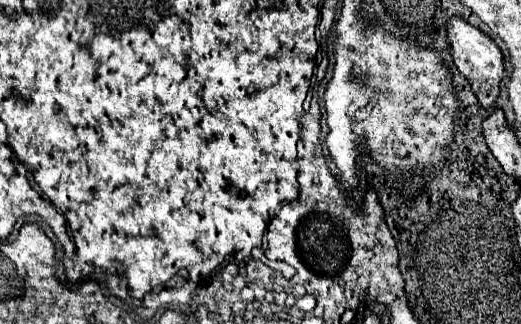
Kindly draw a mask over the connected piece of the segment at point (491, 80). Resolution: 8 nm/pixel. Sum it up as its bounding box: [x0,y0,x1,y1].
[446,16,504,108]

